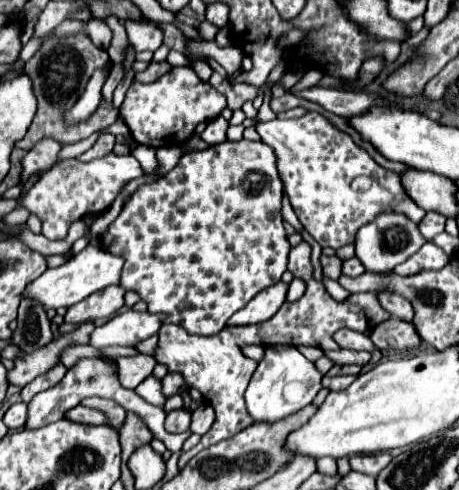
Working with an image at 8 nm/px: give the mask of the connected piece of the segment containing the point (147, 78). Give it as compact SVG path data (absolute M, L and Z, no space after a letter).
M162 61L162 63L150 63L146 71L134 75L134 81L138 81L138 83L154 83L154 81L160 79L168 69L172 69L172 67L170 67L166 61Z

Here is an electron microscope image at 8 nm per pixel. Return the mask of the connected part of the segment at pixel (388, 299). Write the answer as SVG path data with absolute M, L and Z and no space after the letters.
M378 295L378 301L380 305L396 319L402 319L402 321L412 321L414 319L414 307L412 303L408 303L404 297L400 295Z

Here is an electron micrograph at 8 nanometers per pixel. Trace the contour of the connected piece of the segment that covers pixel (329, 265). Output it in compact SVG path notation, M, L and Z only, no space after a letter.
M320 255L320 263L322 263L322 271L324 271L324 277L328 277L328 279L334 279L334 281L340 277L342 259L338 259L336 255L334 255L334 257L326 257L326 255Z

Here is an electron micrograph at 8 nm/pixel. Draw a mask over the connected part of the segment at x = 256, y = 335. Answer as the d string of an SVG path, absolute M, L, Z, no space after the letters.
M274 317L258 323L258 325L238 325L238 327L224 327L224 331L212 335L212 337L202 337L202 335L190 335L186 333L182 327L176 325L162 325L158 335L162 333L158 347L156 347L156 361L164 363L168 367L168 371L180 371L188 383L188 387L198 389L206 403L212 403L214 411L216 411L216 421L212 425L212 429L200 439L200 443L196 447L192 447L188 453L180 455L180 469L200 451L206 449L214 443L220 443L222 439L234 437L236 433L240 433L242 429L246 429L248 425L252 425L252 417L246 413L246 405L244 405L244 391L246 385L254 373L258 363L254 359L250 359L242 355L242 347L244 345L264 345L262 343L262 335L274 335Z

